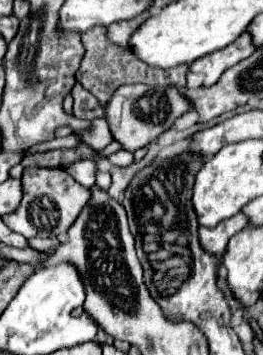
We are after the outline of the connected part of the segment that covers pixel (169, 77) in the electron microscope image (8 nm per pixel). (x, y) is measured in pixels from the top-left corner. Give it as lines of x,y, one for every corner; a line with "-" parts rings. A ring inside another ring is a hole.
92,27
90,31
82,33
82,43
86,47
86,55
80,63
80,69
76,71
76,81
84,85
86,91
90,91
98,103
104,107
108,103
108,99
112,97
112,93
128,83
144,83
150,87
176,87
176,89
184,89
186,87
186,71
188,65
180,65
174,69
160,69
160,67
152,67
144,61
140,61
134,51
130,47
120,47
112,41
108,41
106,37
106,27

